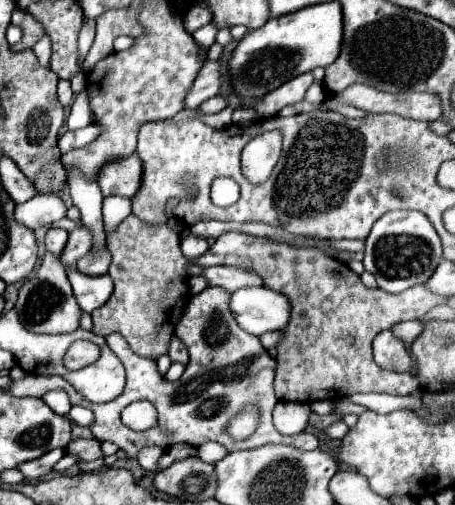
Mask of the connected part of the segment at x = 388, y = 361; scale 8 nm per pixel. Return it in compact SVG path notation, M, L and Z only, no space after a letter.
M391 330L381 332L375 336L372 343L372 352L377 366L391 372L409 372L411 370L411 356L403 342L391 334Z

